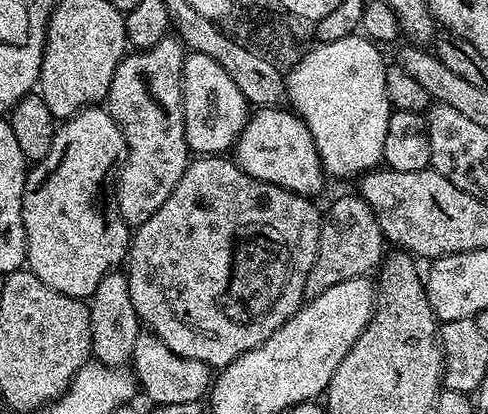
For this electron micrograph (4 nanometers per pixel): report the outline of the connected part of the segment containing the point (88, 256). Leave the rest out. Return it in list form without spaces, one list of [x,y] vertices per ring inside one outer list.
[[[100,105],[88,106],[64,119],[54,129],[47,156],[28,167],[23,188],[27,266],[35,276],[39,276],[39,280],[43,280],[43,284],[47,284],[47,288],[55,288],[55,292],[63,292],[63,296],[82,300],[92,298],[99,280],[114,273],[120,267],[117,265],[126,261],[131,228],[118,212],[110,191],[109,194],[105,191],[105,181],[113,169],[114,173],[124,163],[125,151],[123,132],[109,115],[108,109]]]

